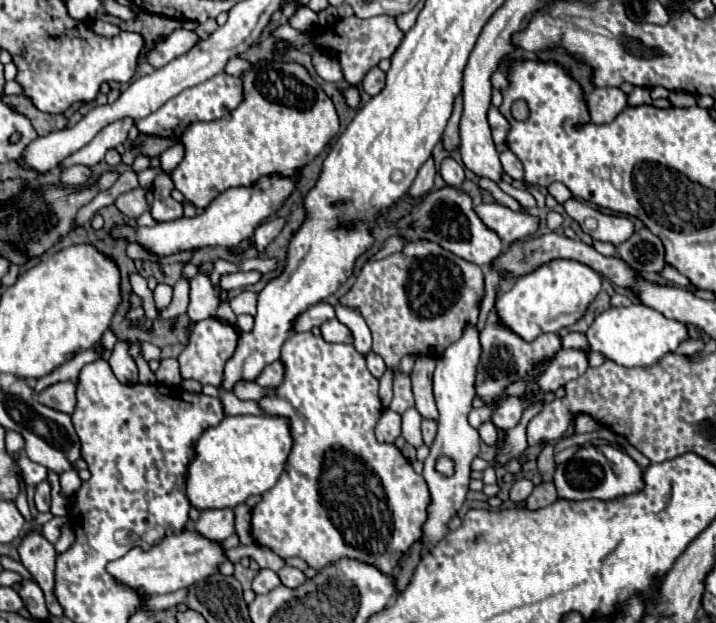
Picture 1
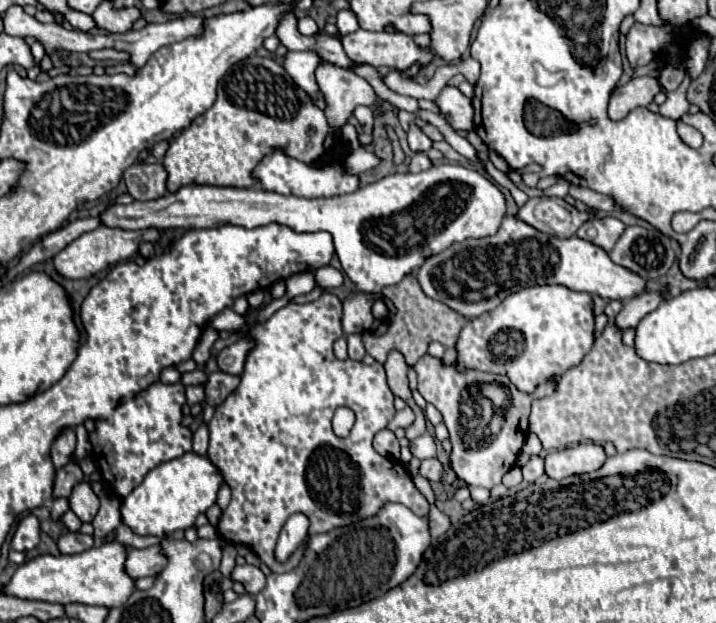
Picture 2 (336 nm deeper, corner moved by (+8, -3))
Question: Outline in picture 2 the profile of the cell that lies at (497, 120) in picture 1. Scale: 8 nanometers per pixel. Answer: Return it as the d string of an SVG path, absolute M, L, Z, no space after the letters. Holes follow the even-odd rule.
M445 86L441 94L437 96L437 104L441 108L441 116L459 132L459 130L473 130L473 104L471 98L467 98L463 92L455 92L451 96L451 90L459 90L455 86Z

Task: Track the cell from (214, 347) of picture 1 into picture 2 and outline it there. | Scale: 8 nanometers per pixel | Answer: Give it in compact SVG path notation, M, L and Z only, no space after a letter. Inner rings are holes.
M205 384L187 386L187 388L185 388L185 394L187 394L187 402L189 402L189 404L203 402L203 398L205 398Z

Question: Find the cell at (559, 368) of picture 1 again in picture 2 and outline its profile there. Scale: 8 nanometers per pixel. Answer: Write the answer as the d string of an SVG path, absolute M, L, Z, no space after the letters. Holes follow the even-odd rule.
M649 292L649 294L641 294L641 296L635 296L631 300L625 302L623 310L615 316L615 326L625 332L629 328L635 328L637 322L649 314L653 308L657 308L657 304L661 302L661 294L659 292Z

